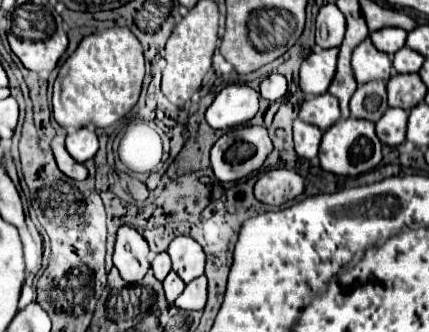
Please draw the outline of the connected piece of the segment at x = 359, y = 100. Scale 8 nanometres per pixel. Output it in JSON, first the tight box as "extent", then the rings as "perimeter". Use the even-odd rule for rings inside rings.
{"extent":[351,81,389,123],"perimeter":[[[369,81],[365,85],[359,85],[351,97],[351,117],[377,123],[387,109],[389,105],[383,81]]]}

